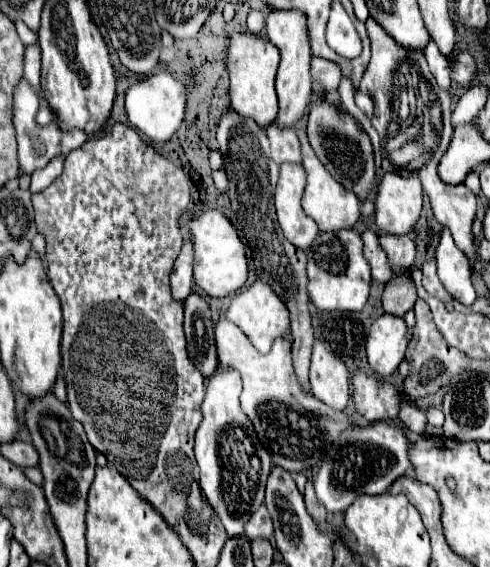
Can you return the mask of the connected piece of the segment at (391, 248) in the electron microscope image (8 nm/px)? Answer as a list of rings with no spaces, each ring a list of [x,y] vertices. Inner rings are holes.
[[[380,235],[380,245],[388,255],[388,265],[392,273],[404,273],[410,269],[414,261],[414,243],[408,235],[406,237]]]

